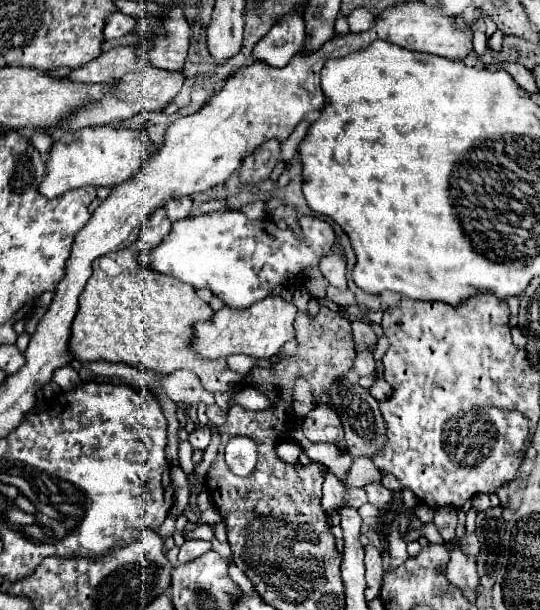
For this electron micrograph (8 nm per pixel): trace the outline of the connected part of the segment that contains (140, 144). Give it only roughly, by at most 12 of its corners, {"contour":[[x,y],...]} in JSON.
{"contour":[[138,130],[54,140],[40,194],[114,186],[156,152]]}

